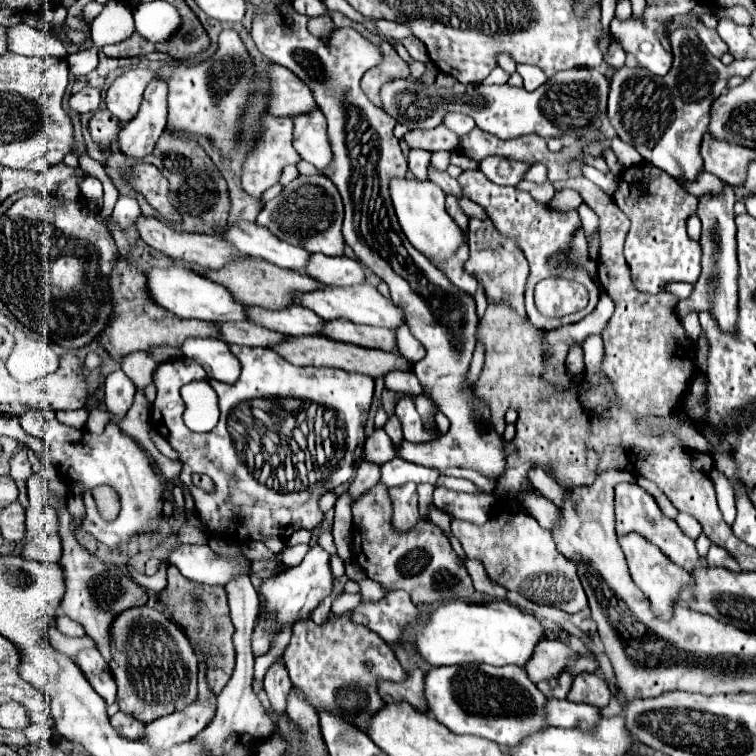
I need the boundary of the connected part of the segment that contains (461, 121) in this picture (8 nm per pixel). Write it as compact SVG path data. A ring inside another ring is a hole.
M446 114L444 122L442 122L446 128L450 128L452 132L456 132L458 136L464 136L468 134L476 124L470 116L462 116L462 114Z

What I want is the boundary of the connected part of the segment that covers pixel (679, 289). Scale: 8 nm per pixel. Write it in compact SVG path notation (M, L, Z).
M670 284L670 286L666 286L666 290L668 292L672 292L672 294L676 294L680 300L686 300L690 294L692 294L692 284Z

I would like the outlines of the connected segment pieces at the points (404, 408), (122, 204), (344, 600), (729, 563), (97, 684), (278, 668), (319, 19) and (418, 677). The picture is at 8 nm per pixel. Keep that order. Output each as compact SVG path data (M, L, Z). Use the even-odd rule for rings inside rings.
M402 398L400 404L396 406L396 416L398 416L400 424L402 424L404 438L408 442L426 442L426 440L432 440L434 438L434 436L430 436L430 434L426 434L422 430L422 420L420 420L420 416L418 416L412 400Z
M120 196L110 218L112 218L112 222L116 222L122 230L126 230L126 228L130 228L130 226L134 226L134 224L138 222L140 214L142 214L142 212L140 212L140 206L138 206L136 198L132 198L132 196Z
M342 594L334 604L332 604L332 612L346 612L346 610L352 610L354 606L358 606L358 602L362 602L362 596L360 594Z
M712 544L710 550L708 550L706 564L708 564L708 566L720 566L720 568L726 568L726 570L732 570L732 572L740 572L738 562L736 562L724 548L718 548L718 546L714 546L714 544Z
M84 650L78 656L74 656L76 664L84 670L84 674L88 676L88 682L92 684L92 688L106 700L106 704L110 706L116 700L116 682L110 674L108 662L102 658L102 654L98 650Z
M274 662L264 676L264 690L268 692L272 708L276 710L278 716L286 712L286 694L290 688L292 682L288 678L288 670L284 668L284 662Z
M316 16L316 18L308 18L308 26L310 26L310 32L318 38L326 36L328 32L334 30L334 22L330 20L330 16Z
M412 670L406 682L380 682L378 692L386 702L410 702L416 710L426 710L426 696L424 696L424 672Z

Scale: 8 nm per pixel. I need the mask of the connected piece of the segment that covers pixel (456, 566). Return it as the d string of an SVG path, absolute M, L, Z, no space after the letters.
M376 484L370 488L354 506L354 528L352 528L352 560L368 572L368 578L376 580L386 592L390 590L406 590L412 598L414 604L430 604L430 602L442 602L442 600L464 600L474 594L472 580L464 568L464 564L458 560L456 552L452 550L448 538L442 534L442 530L430 522L430 520L420 520L414 530L408 534L400 534L394 530L390 518L392 518L392 506L390 506L390 496L384 484Z

